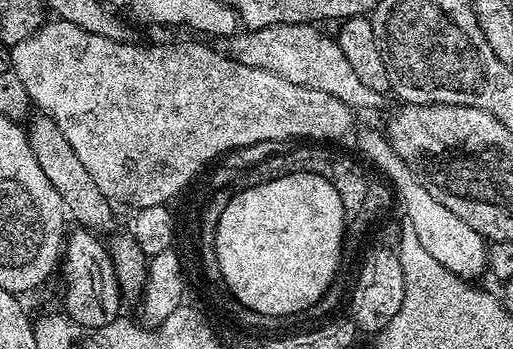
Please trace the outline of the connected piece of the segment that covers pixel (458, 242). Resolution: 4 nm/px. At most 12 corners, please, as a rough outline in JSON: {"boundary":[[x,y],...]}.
{"boundary":[[387,137],[358,148],[390,181],[407,225],[434,260],[467,282],[487,241],[438,202]]}

